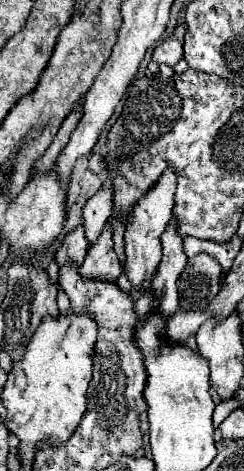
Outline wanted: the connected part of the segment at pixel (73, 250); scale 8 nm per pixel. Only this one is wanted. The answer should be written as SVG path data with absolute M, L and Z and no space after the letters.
M83 224L77 226L73 232L65 234L65 238L61 240L61 246L57 250L57 264L63 266L63 264L71 264L71 262L77 262L81 264L83 258L85 258L85 252L87 252L87 238L85 238L85 228Z

